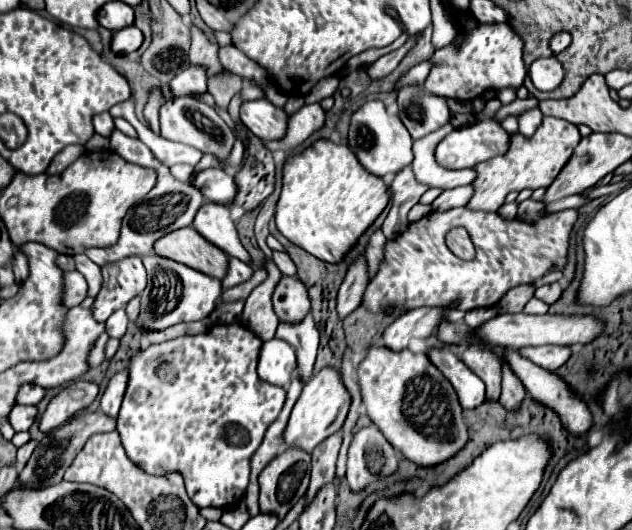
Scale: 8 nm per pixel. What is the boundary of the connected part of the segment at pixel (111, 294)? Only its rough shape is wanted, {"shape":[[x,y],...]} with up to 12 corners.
{"shape":[[139,256],[103,266],[103,288],[91,308],[97,322],[147,286]]}

